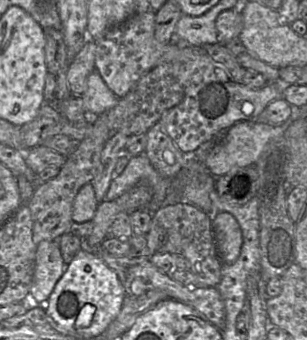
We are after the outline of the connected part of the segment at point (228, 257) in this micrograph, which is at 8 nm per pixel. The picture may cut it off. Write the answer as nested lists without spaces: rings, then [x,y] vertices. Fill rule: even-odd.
[[[227,211],[211,216],[218,252],[224,264],[234,263],[243,244],[241,227],[236,218]]]

